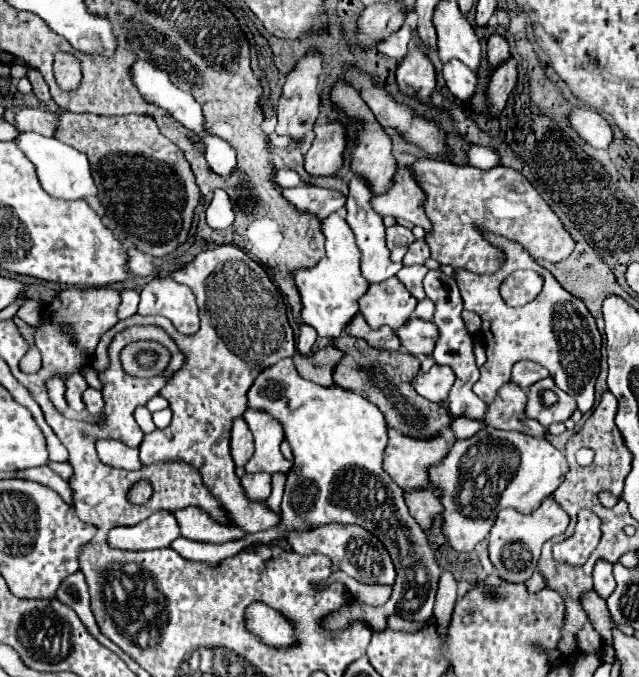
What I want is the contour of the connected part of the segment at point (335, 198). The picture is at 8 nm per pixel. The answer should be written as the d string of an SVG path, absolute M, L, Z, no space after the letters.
M296 186L296 188L278 188L280 194L298 210L324 220L332 212L340 210L346 198L336 190L314 188L314 186Z

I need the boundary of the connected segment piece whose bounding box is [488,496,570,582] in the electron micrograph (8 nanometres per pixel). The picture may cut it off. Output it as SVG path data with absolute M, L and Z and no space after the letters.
M548 496L540 504L540 508L530 514L516 512L514 508L500 510L488 534L488 552L492 564L498 568L498 574L508 582L526 582L536 570L542 544L552 536L562 534L568 528L568 524L570 524L570 516L560 508L554 496Z

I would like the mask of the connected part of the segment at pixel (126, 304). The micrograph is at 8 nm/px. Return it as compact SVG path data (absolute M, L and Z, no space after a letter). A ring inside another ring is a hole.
M122 290L122 304L120 304L120 310L118 310L118 318L126 320L126 318L134 316L138 312L138 302L140 302L138 292Z

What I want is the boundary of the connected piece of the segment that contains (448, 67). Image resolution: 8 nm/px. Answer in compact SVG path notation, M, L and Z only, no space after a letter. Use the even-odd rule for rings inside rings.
M450 60L448 64L444 64L444 80L448 90L462 102L472 100L474 94L478 92L476 74L464 64L460 64L460 60Z

